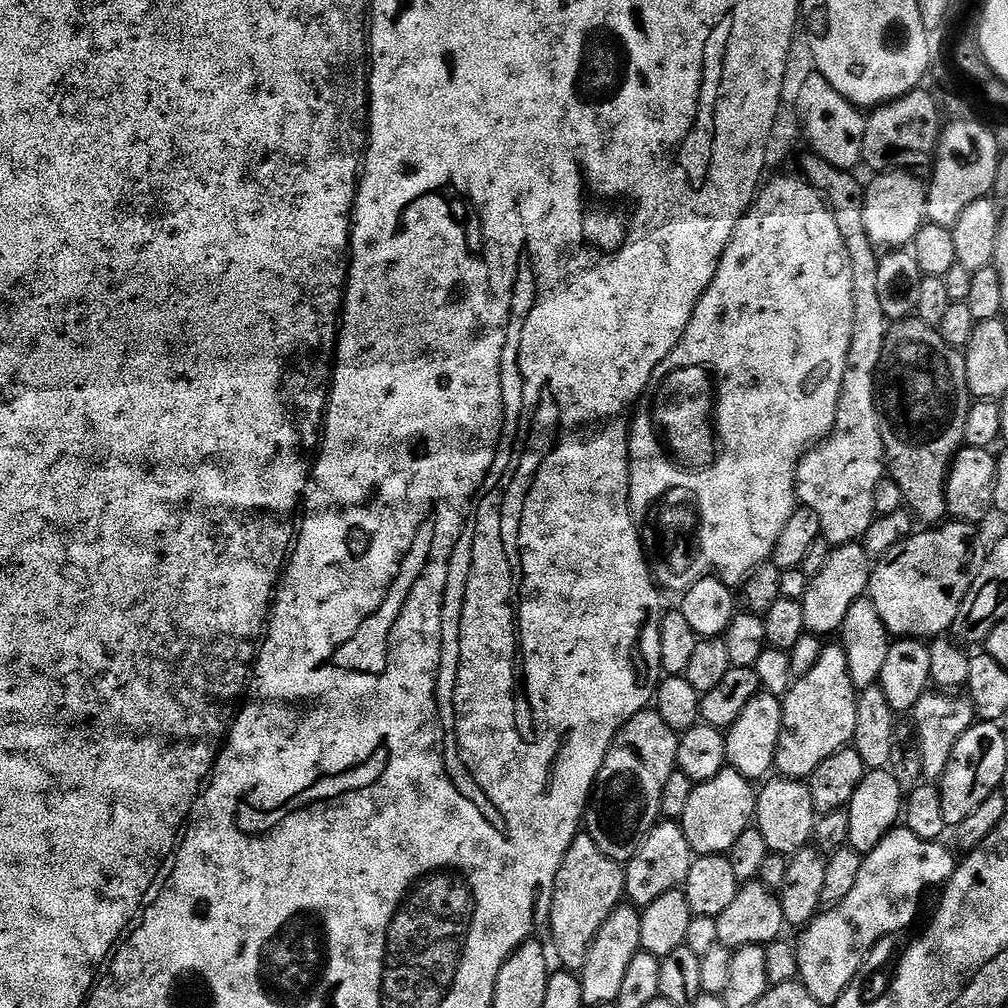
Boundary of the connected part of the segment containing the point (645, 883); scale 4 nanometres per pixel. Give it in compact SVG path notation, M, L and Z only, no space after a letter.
M659 821L637 849L637 853L625 865L624 889L627 899L636 906L645 908L666 892L681 887L689 876L694 859L692 848L686 841L684 829L677 821Z

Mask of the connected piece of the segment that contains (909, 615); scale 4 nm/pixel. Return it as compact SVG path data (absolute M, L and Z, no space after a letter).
M949 522L939 526L929 527L927 530L917 531L889 548L875 561L868 577L867 595L874 607L877 608L881 620L888 632L896 638L929 638L940 636L952 623L957 623L957 616L963 599L971 590L976 573L986 552L986 545L980 541L976 533L977 525L972 522Z

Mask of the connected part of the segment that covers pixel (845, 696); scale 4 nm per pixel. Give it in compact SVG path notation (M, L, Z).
M839 643L832 644L829 648L828 645L821 647L820 657L818 658L816 665L813 666L807 674L799 677L799 679L793 683L788 695L783 697L782 707L784 709L784 729L780 731L780 747L776 749L776 763L774 765L775 771L788 778L807 778L811 776L814 769L816 769L827 756L833 756L835 752L839 752L841 748L845 747L850 740L850 704L848 708L848 700L850 700L850 702L855 701L857 696L858 689L852 682L851 674L848 668L848 656L844 648L841 647Z

